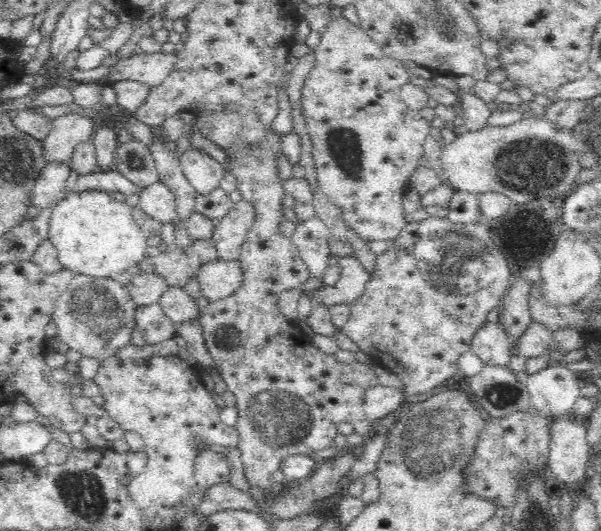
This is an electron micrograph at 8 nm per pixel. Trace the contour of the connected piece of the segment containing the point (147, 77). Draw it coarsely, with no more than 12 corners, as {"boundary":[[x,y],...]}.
{"boundary":[[177,52],[132,55],[111,65],[102,83],[162,85]]}

